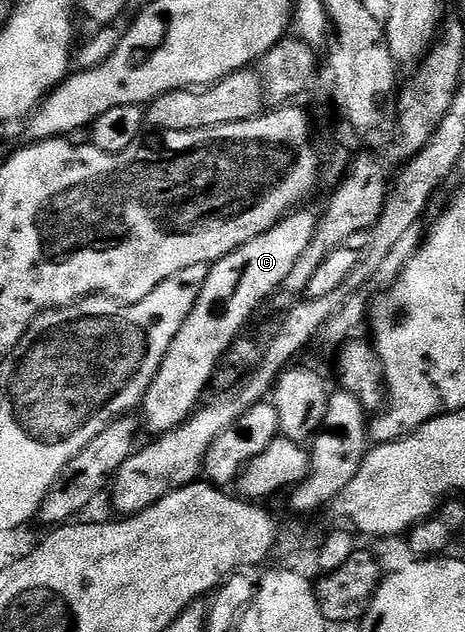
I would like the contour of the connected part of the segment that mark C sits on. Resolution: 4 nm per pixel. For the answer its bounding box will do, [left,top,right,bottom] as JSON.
[139,208,318,436]

